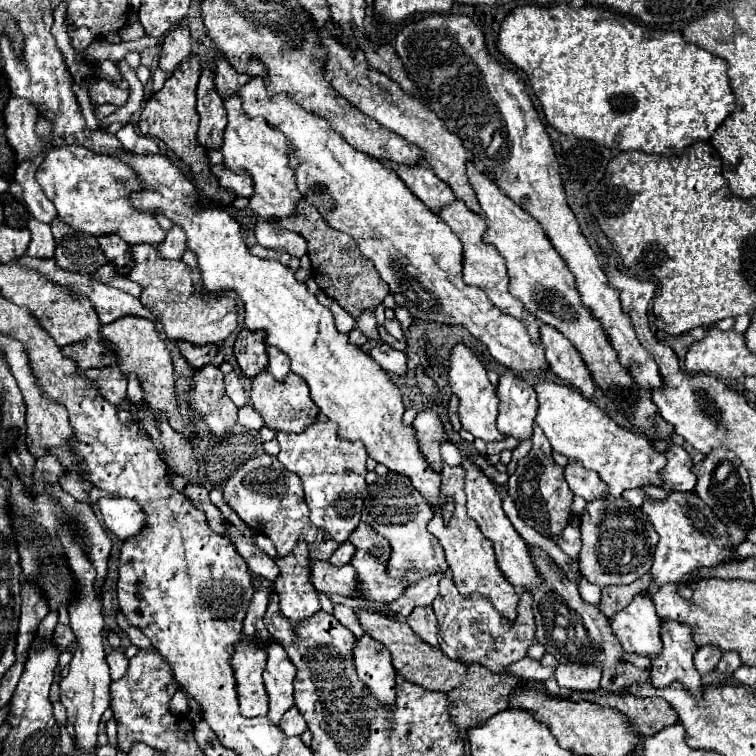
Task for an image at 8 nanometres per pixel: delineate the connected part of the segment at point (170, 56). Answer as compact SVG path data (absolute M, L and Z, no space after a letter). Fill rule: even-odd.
M178 26L170 30L164 36L162 42L162 58L160 58L160 68L168 74L172 74L178 64L190 56L190 30L188 26Z

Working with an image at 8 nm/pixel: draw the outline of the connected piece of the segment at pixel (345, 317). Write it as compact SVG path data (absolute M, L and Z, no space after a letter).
M324 292L318 294L318 302L332 310L332 314L334 314L334 318L336 318L336 328L338 328L340 332L350 332L350 330L356 326L356 320L354 320L336 300L332 300L332 298L326 296Z

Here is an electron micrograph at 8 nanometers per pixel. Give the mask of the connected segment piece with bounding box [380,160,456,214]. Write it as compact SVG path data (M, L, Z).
M380 160L384 166L392 168L396 174L402 178L402 182L410 188L410 192L420 198L434 214L440 214L440 210L448 204L452 204L452 200L456 200L454 192L448 188L448 184L444 184L440 178L434 176L434 172L430 168L422 168L422 166L403 166L389 160Z

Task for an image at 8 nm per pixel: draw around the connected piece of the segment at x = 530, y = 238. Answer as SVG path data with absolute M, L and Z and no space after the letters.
M468 164L468 178L476 190L482 212L486 214L488 230L482 240L486 244L494 244L496 250L506 258L510 294L516 296L524 304L524 308L532 312L538 320L562 332L578 348L596 386L604 392L604 396L608 396L610 400L638 396L640 388L632 380L630 372L626 372L626 368L620 364L618 352L612 348L610 338L606 336L600 320L596 320L592 312L582 304L570 268L556 252L556 248L552 248L548 236L544 236L540 222L534 220L528 212L520 210L506 194L502 194L502 190L496 186L494 180L490 180L490 176L480 172L472 164Z

